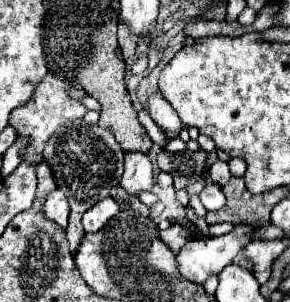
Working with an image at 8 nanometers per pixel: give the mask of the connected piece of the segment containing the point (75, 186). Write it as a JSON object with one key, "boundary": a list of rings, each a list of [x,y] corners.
{"boundary":[[[79,119],[79,121],[69,121],[59,131],[55,131],[55,135],[51,135],[51,141],[47,141],[43,149],[43,161],[51,167],[57,187],[63,189],[63,193],[67,193],[71,215],[65,231],[67,231],[69,249],[71,253],[75,253],[77,245],[85,235],[81,225],[83,213],[97,201],[105,199],[111,187],[115,187],[119,183],[119,177],[123,175],[123,149],[119,147],[119,143],[115,141],[109,129]]]}

